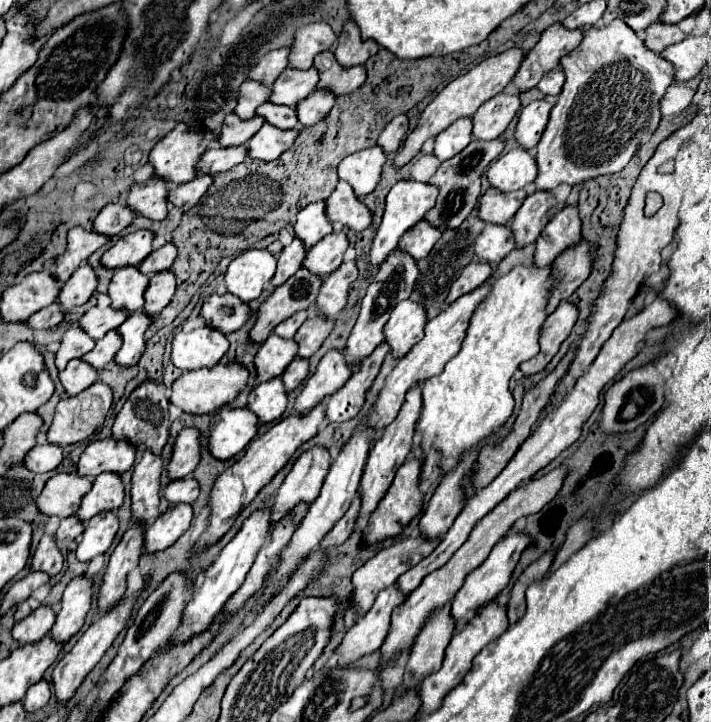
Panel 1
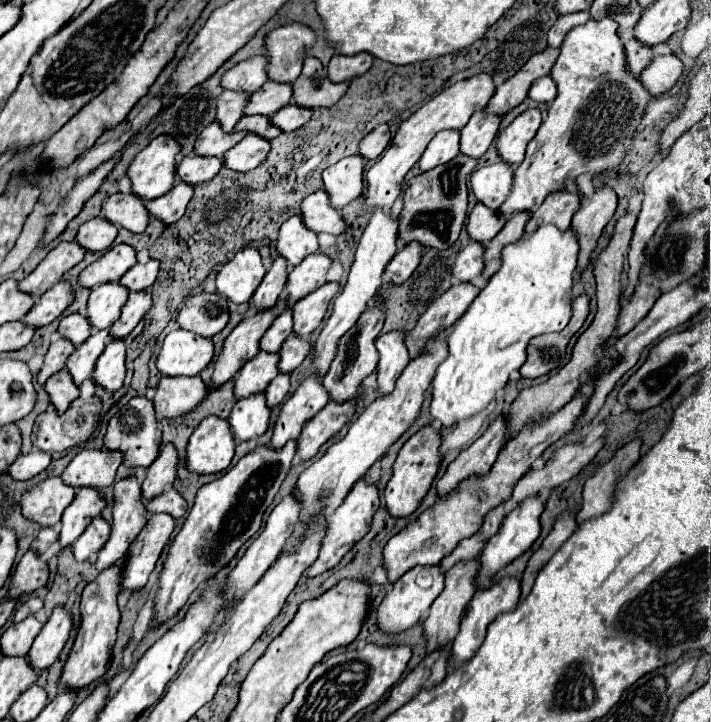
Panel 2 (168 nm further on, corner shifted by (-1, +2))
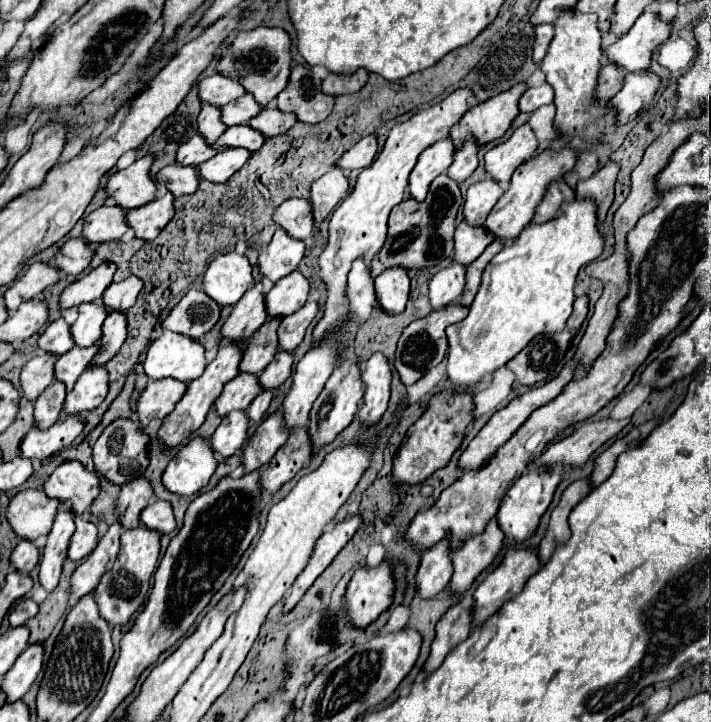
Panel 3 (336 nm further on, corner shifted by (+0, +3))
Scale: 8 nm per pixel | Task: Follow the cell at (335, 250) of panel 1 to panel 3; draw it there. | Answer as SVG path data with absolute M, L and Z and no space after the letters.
M292 271L280 283L276 283L266 295L266 313L268 317L288 317L298 311L308 299L310 283L302 273Z

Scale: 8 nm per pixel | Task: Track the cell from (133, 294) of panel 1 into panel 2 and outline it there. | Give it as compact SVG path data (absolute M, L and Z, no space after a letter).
M107 282L95 286L91 290L87 306L89 324L95 330L109 328L121 316L127 298L129 298L129 288L123 286L121 282Z

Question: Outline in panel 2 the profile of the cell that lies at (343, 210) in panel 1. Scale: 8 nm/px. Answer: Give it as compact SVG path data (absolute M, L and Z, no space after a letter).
M317 190L301 204L301 216L313 232L331 232L331 234L343 234L347 224L337 208L331 206L329 194L325 190Z

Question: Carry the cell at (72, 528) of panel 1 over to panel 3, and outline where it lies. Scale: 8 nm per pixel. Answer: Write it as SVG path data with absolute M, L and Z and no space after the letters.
M26 539L20 541L10 555L10 565L22 575L28 575L38 565L38 561L38 549L34 547L34 543L28 543Z

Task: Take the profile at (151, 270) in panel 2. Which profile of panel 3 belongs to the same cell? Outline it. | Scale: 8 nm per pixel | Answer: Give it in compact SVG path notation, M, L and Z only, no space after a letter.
M130 275L128 279L120 281L120 283L112 283L104 295L102 295L102 305L108 309L108 311L128 311L134 303L136 303L136 297L142 289L142 281L134 275Z

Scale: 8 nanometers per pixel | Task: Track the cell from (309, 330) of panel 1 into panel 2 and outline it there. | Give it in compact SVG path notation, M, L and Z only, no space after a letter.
M297 334L289 336L279 352L279 370L281 372L293 372L311 352L311 342L309 338L301 338Z

